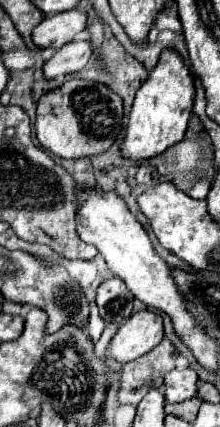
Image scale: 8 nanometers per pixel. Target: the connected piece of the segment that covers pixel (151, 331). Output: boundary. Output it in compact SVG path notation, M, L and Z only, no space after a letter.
M151 310L135 312L125 324L121 324L111 340L109 356L125 364L153 350L163 340L163 320Z

